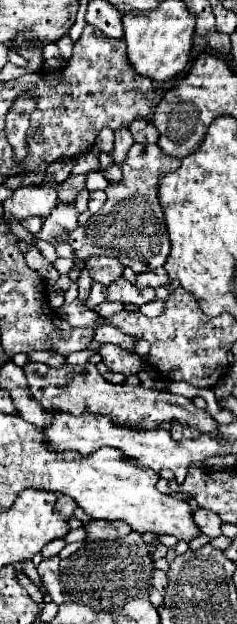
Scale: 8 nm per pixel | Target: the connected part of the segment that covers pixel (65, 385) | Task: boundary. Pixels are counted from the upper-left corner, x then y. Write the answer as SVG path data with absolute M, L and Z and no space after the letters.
M28 362L24 366L24 374L30 384L32 398L40 402L44 408L54 408L62 412L72 412L72 414L82 414L82 412L92 412L92 414L106 414L114 422L132 426L132 428L158 428L164 422L178 422L182 426L190 426L200 430L202 434L208 436L220 436L220 424L206 412L194 406L190 398L176 396L164 390L148 390L144 386L132 386L132 384L112 384L98 374L96 366L86 362L80 366L60 366L52 368L48 364L40 362Z

